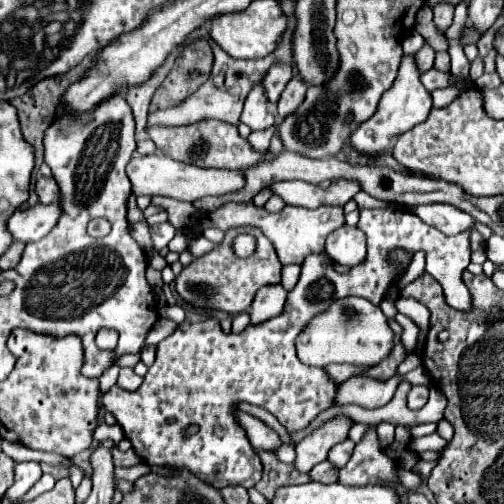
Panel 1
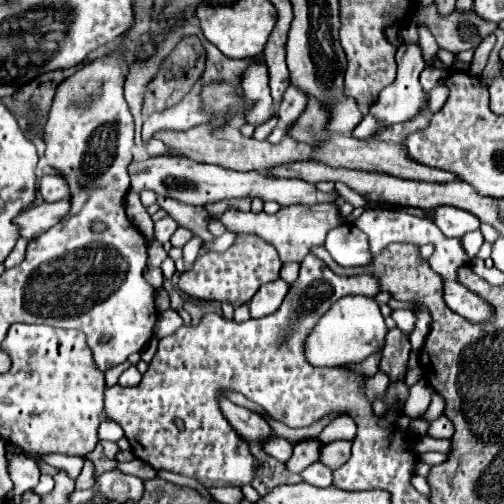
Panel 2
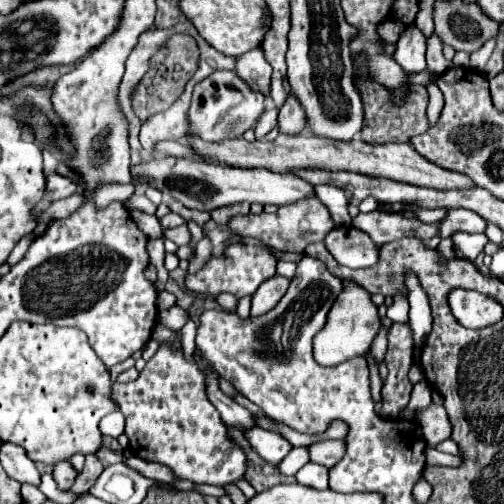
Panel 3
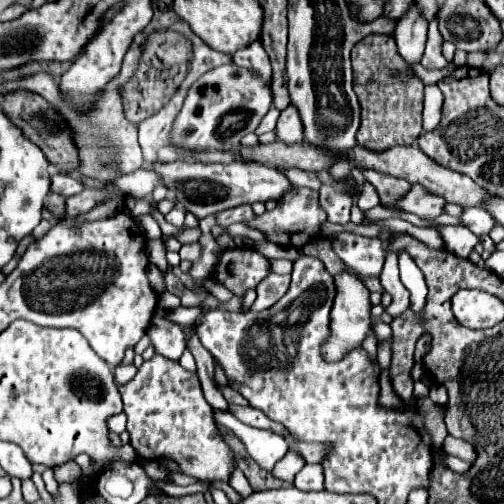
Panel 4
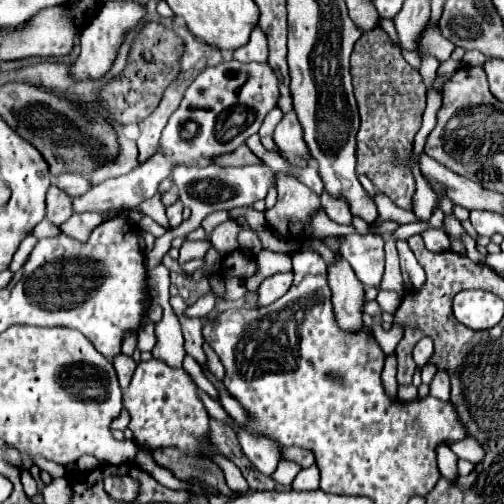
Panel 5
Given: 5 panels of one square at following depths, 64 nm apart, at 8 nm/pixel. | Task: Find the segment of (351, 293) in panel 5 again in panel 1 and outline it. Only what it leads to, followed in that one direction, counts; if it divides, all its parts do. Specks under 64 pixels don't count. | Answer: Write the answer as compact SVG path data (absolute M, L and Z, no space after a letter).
M348 296L336 300L326 312L312 318L308 328L296 338L296 352L308 366L328 366L336 362L348 364L378 364L392 350L394 332L390 330L382 310L366 298Z

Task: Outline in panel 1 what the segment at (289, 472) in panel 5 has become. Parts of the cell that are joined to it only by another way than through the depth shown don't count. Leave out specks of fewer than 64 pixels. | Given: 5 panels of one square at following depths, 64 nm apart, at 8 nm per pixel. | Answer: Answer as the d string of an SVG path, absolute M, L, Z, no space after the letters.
M338 416L330 422L326 422L322 428L314 430L310 436L306 436L302 442L296 444L296 460L294 468L298 472L308 472L318 462L326 460L328 448L338 444L340 440L348 438L352 420L346 416Z

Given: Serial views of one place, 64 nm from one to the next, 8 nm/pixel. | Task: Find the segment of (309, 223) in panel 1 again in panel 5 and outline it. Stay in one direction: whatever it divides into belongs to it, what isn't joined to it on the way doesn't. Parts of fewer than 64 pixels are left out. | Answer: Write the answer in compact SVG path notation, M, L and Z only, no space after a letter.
M276 174L278 202L274 208L266 210L270 228L286 238L302 238L308 216L320 206L320 198L310 192L294 174Z

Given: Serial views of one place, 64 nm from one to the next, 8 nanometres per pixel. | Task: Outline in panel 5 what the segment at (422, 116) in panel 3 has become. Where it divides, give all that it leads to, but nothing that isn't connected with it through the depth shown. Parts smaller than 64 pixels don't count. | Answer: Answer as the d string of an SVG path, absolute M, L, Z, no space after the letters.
M374 28L356 42L350 58L350 74L362 120L356 154L358 172L364 172L376 190L392 198L396 206L412 210L416 180L408 166L414 136L420 130L422 112L426 108L426 88L422 76L402 58L400 48L388 38L382 28Z

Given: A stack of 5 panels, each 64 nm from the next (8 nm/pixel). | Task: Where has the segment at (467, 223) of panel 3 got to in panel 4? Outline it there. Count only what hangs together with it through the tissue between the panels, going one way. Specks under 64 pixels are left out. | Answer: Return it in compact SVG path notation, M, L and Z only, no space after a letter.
M466 208L462 214L462 224L470 228L476 236L486 236L496 226L496 220L492 220L492 214L484 208Z

